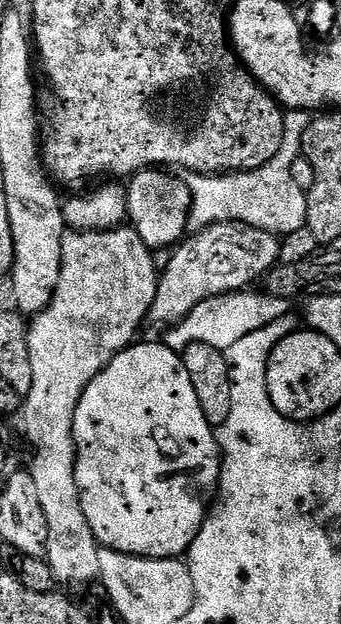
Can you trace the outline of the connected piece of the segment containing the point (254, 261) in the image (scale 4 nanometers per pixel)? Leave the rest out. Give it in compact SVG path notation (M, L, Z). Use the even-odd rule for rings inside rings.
M229 220L187 235L170 254L166 269L161 269L156 298L150 307L151 325L176 325L205 299L249 289L253 280L261 281L279 263L280 240L268 230Z

